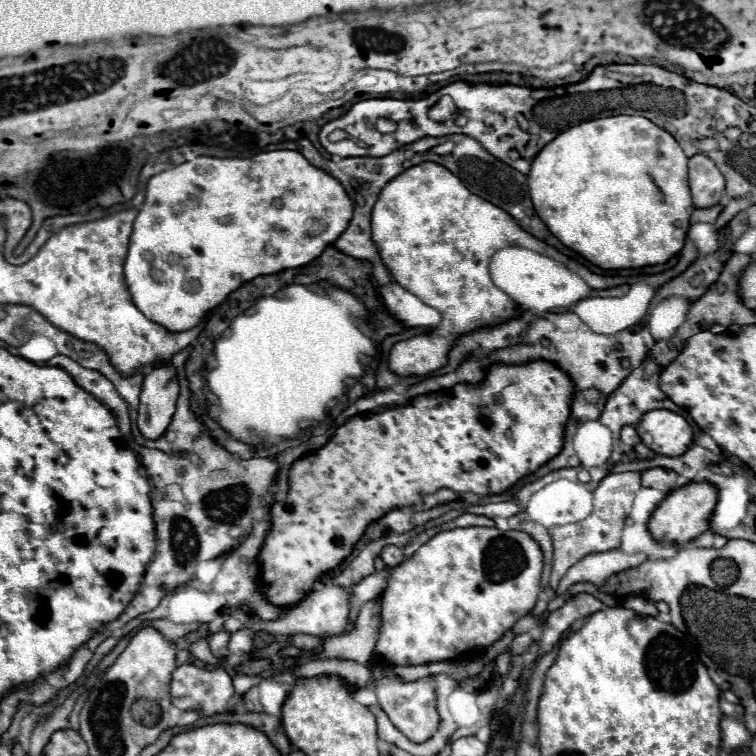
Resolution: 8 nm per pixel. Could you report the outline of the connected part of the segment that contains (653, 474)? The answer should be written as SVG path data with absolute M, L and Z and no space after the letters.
M652 468L652 470L646 470L642 474L642 486L646 488L656 488L656 490L672 490L676 482L676 472L672 470L664 470L664 468Z

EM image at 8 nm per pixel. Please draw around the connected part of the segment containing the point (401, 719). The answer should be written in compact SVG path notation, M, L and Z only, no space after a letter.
M374 666L372 668L372 678L370 684L366 686L372 690L378 698L378 706L388 714L390 722L412 742L422 744L434 736L440 724L438 708L436 708L436 696L434 696L434 684L432 678L418 678L412 682L402 680L398 674L392 672L390 666Z

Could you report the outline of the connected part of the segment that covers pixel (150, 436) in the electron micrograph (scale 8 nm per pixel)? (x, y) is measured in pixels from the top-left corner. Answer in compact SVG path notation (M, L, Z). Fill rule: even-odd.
M158 366L146 372L140 408L138 430L146 440L158 440L168 430L178 398L178 380L172 366Z

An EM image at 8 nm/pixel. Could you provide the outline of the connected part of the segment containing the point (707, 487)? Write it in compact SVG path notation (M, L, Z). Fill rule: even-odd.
M690 482L684 488L672 490L648 520L648 532L656 542L686 544L710 528L710 516L716 504L716 488L708 482Z

